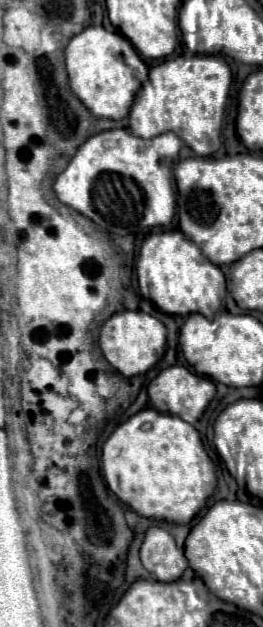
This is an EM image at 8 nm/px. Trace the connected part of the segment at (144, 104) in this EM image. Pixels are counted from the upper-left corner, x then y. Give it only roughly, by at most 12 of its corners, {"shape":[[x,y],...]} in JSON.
{"shape":[[220,55],[150,69],[130,111],[142,139],[174,131],[218,151],[232,71]]}

